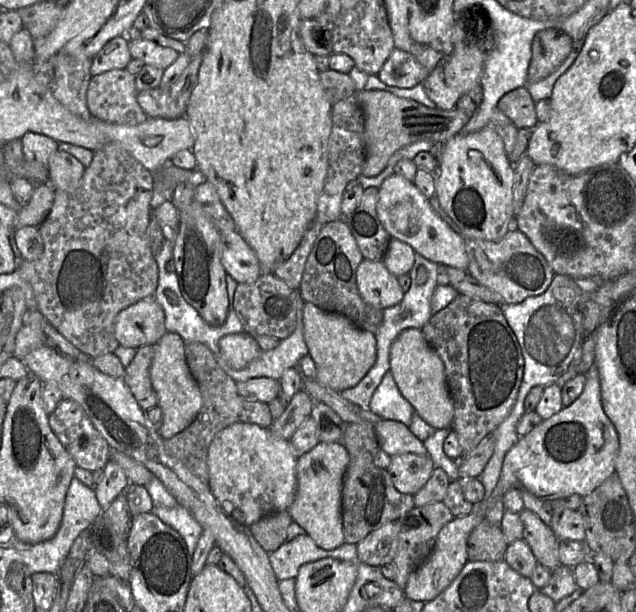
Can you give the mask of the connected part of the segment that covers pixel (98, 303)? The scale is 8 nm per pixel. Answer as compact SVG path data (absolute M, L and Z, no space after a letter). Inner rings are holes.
M109 143L102 148L93 151L94 156L91 164L86 167L81 180L79 190L70 194L62 190L55 190L55 197L52 208L44 221L38 227L43 240L44 251L42 255L33 261L20 261L18 272L26 280L33 291L35 307L74 347L91 359L113 353L120 345L114 333L114 321L117 315L125 308L139 302L146 297L154 297L158 286L159 272L154 254L150 248L147 228L151 220L151 213L155 207L153 196L153 175L138 162L129 152L115 143Z

